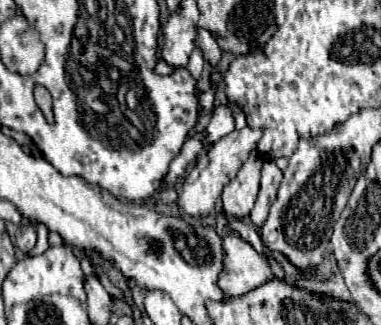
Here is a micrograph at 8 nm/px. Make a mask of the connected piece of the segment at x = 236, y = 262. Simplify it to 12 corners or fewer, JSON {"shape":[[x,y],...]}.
{"shape":[[237,233],[223,239],[219,287],[243,295],[273,279]]}

